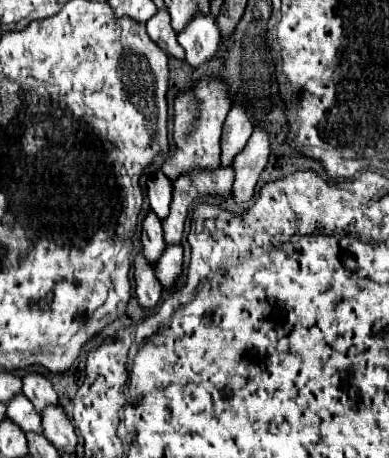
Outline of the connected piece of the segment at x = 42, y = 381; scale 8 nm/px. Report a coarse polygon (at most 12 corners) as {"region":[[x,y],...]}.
{"region":[[39,371],[23,377],[23,393],[37,411],[57,403],[51,381]]}

